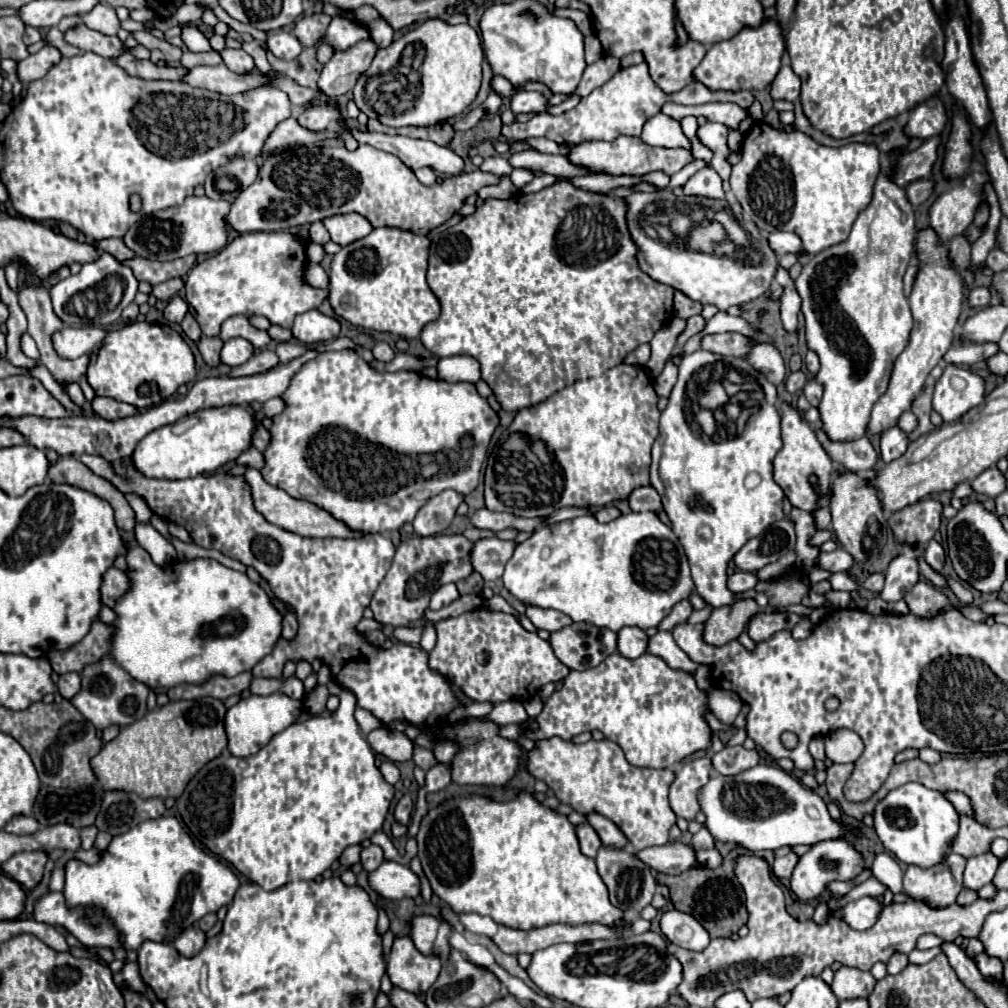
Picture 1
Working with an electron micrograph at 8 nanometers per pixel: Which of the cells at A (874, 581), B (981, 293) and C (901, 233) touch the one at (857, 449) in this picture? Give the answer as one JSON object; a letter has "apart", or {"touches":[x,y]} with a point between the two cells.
{"A":"apart","B":"apart","C":{"touches":[840,441]}}

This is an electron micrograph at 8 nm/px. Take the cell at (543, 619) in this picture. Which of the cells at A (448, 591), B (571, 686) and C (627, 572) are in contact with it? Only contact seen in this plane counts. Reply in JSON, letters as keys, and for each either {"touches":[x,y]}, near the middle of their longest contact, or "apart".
{"A":"apart","B":"apart","C":{"touches":[552,608]}}

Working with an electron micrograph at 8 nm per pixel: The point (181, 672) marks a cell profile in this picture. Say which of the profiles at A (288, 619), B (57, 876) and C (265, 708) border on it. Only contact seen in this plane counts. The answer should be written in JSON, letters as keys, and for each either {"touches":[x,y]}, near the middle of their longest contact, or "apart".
{"A":{"touches":[279,614]},"B":"apart","C":"apart"}

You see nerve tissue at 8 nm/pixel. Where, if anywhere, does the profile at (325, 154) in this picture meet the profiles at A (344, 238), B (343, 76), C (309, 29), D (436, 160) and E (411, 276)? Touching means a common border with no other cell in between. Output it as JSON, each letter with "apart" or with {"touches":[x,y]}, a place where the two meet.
{"A":{"touches":[351,212]},"B":"apart","C":"apart","D":{"touches":[393,155]},"E":{"touches":[401,228]}}

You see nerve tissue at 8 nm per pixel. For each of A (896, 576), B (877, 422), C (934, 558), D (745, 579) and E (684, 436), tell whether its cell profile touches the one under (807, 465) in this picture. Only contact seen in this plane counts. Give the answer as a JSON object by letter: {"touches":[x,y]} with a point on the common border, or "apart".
{"A":"apart","B":"apart","C":"apart","D":"apart","E":{"touches":[777,452]}}

